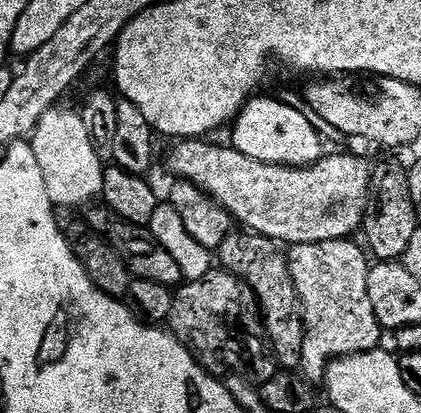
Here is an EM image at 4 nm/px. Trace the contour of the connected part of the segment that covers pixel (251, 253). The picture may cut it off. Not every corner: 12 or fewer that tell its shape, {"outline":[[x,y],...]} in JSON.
{"outline":[[232,230],[217,260],[255,295],[284,369],[303,363],[303,308],[287,252]]}

